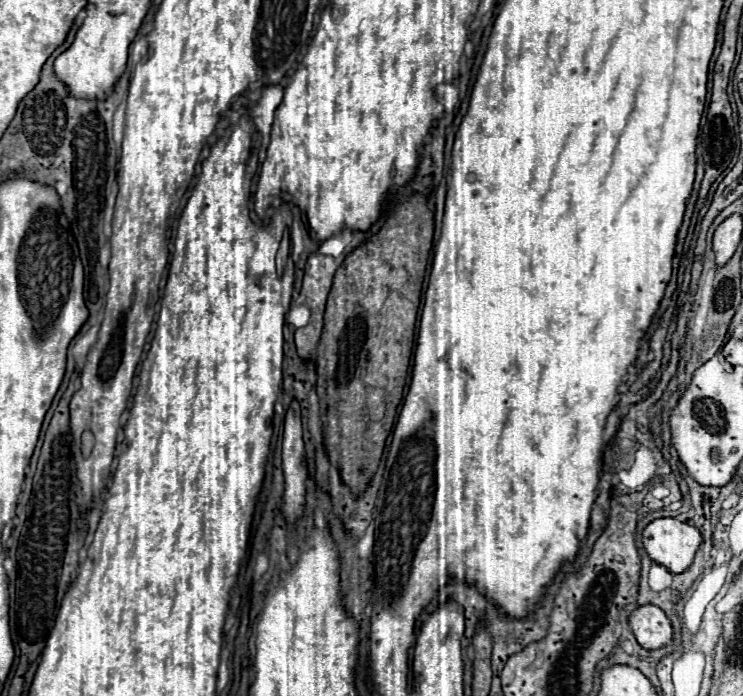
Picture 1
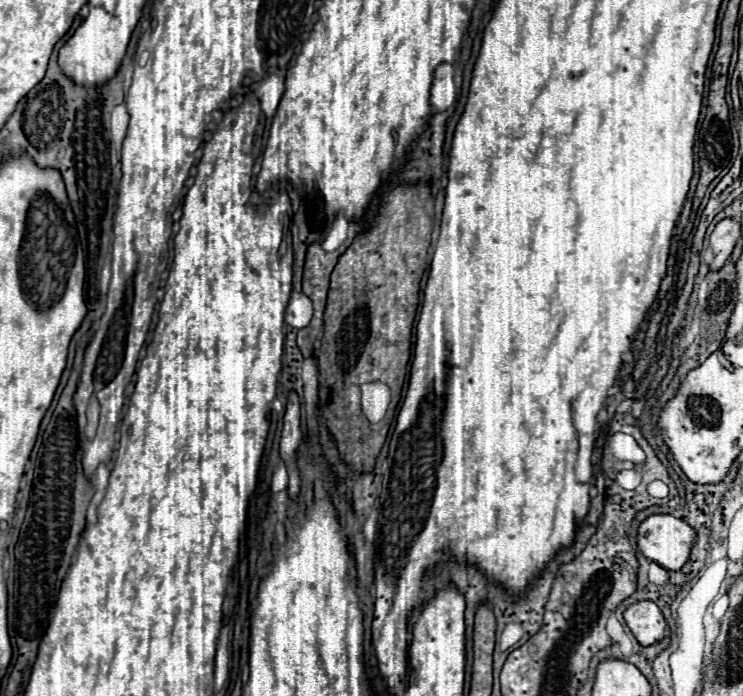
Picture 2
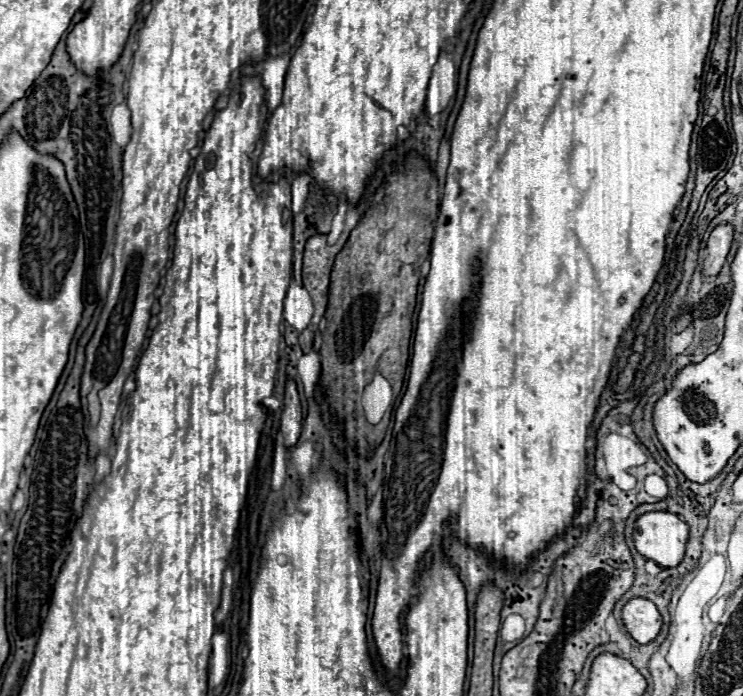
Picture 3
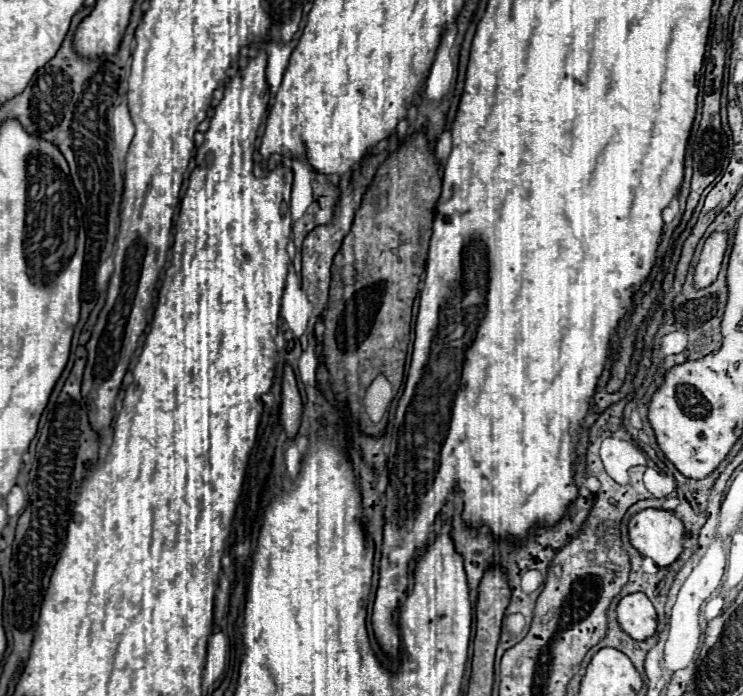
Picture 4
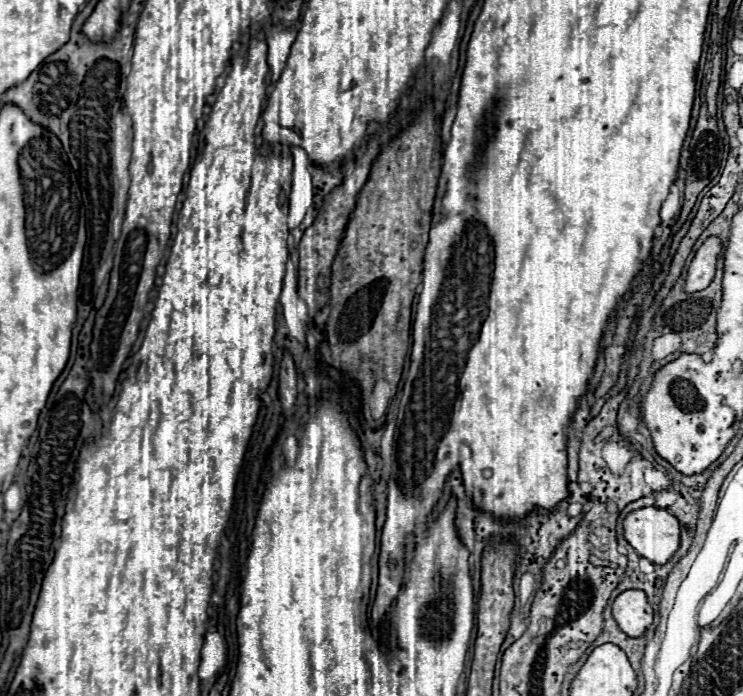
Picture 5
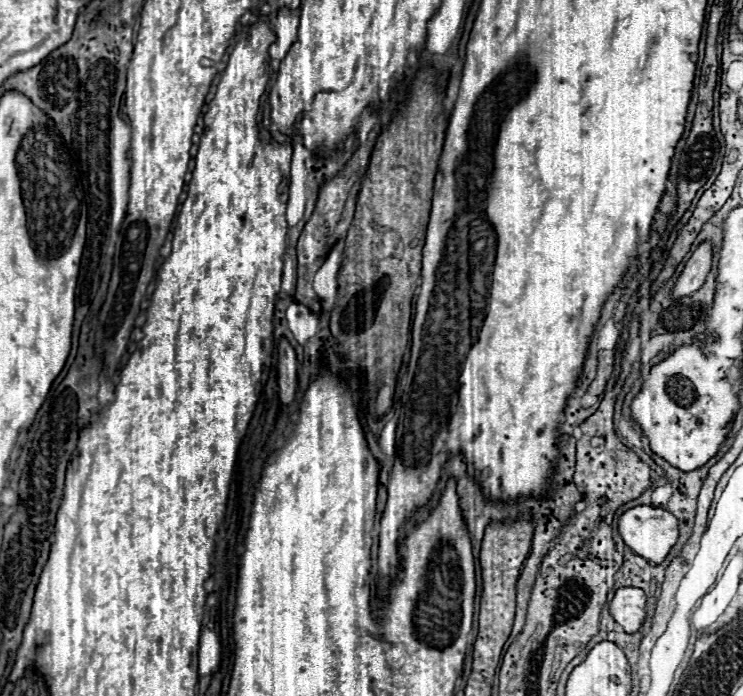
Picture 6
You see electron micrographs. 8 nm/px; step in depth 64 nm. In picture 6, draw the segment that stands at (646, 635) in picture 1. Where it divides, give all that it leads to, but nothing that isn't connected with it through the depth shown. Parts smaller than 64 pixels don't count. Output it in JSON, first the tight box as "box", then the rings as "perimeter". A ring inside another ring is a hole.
{"box":[610,588,646,634],"perimeter":[[[620,588],[610,602],[610,614],[628,632],[634,634],[646,620],[646,596],[640,588]]]}

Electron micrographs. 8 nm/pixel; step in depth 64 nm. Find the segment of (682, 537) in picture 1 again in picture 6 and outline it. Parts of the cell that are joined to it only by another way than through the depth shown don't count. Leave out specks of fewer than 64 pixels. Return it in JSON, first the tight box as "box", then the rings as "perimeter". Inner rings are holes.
{"box":[618,506,678,564],"perimeter":[[[636,506],[618,520],[618,532],[626,546],[648,562],[662,564],[678,540],[678,520],[664,508]]]}

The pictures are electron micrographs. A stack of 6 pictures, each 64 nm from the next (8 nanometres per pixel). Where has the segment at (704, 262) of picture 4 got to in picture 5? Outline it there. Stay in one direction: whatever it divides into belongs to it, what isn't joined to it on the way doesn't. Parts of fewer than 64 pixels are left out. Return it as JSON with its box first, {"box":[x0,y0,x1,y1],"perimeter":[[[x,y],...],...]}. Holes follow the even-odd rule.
{"box":[684,236,722,292],"perimeter":[[[710,236],[700,250],[696,252],[690,270],[688,270],[688,278],[684,284],[686,292],[700,292],[702,288],[706,288],[710,284],[710,280],[716,274],[716,264],[718,264],[718,254],[722,250],[722,240],[716,236]]]}

